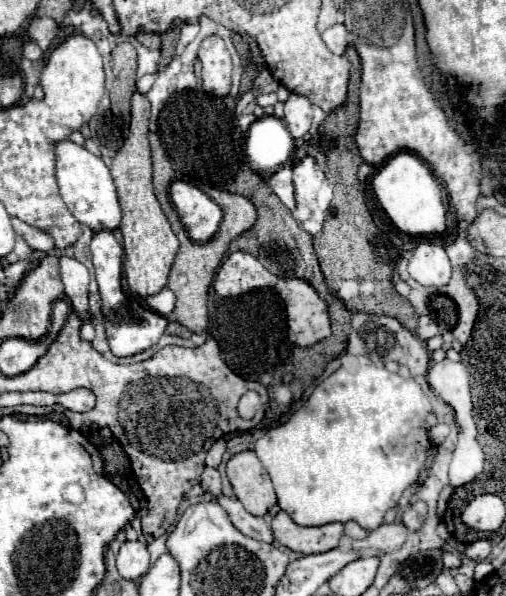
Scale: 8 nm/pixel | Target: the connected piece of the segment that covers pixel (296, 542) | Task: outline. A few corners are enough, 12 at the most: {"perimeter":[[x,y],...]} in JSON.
{"perimeter":[[286,512],[272,520],[276,542],[300,554],[336,548],[340,522],[304,528]]}

